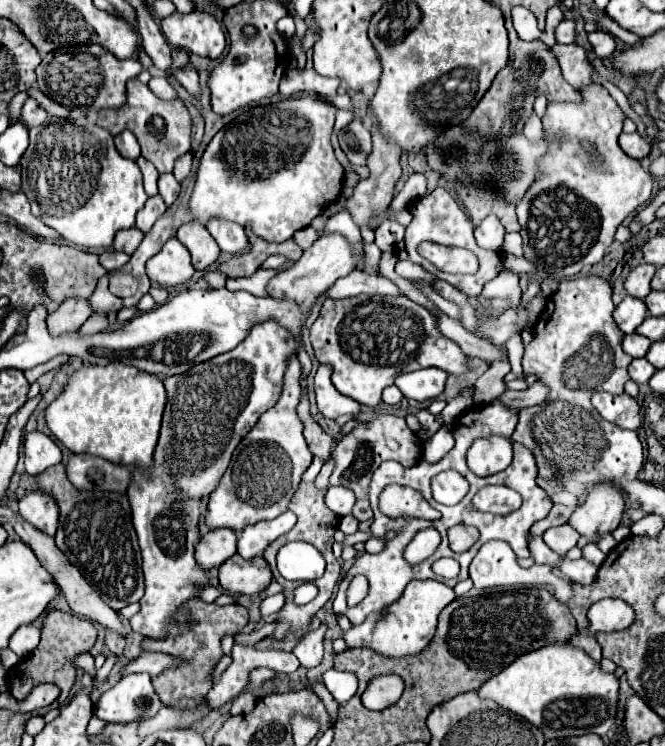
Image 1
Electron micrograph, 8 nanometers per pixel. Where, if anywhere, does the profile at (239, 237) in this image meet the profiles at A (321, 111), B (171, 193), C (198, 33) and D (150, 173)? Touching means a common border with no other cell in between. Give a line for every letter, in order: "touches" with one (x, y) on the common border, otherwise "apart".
A: touches (225, 219)
B: apart
C: apart
D: apart

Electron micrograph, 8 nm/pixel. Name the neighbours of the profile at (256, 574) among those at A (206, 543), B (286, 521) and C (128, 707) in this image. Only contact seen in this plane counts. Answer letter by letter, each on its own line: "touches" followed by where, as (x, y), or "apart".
A: touches (226, 559)
B: touches (250, 558)
C: apart

